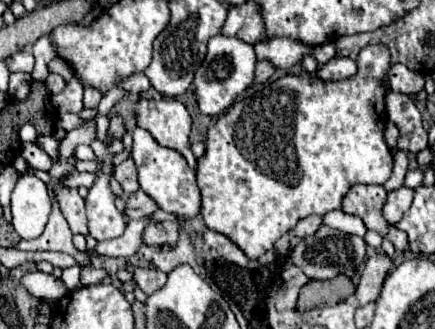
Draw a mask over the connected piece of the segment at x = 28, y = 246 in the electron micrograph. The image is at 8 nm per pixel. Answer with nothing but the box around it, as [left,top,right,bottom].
[16,190,92,268]

